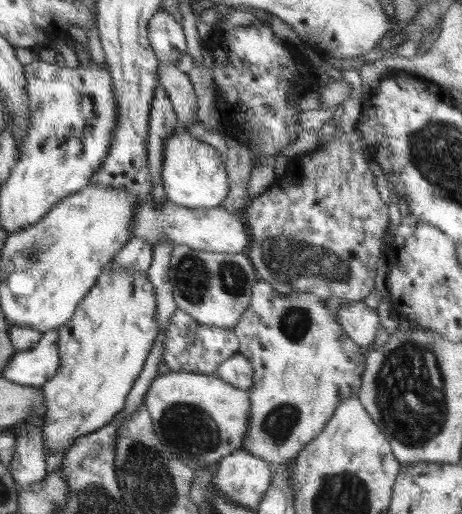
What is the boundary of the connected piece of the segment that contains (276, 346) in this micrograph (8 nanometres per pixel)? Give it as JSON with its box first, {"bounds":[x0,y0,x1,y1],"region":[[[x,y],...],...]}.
{"bounds":[233,279,365,467],"region":[[[259,279],[253,286],[252,298],[250,298],[250,304],[244,311],[241,319],[238,321],[236,326],[233,326],[233,331],[239,340],[238,352],[252,363],[254,374],[252,376],[252,388],[249,388],[249,396],[251,397],[251,420],[249,425],[249,432],[246,439],[242,443],[242,448],[246,451],[250,451],[251,454],[266,460],[272,464],[273,467],[283,464],[284,462],[294,461],[300,451],[310,443],[321,431],[324,426],[330,421],[333,413],[336,411],[338,404],[343,400],[348,399],[350,396],[357,395],[358,390],[361,389],[362,375],[365,371],[365,352],[360,345],[356,344],[352,339],[348,338],[348,335],[344,333],[342,325],[338,323],[336,313],[328,311],[324,307],[324,299],[312,294],[312,293],[290,293],[284,295],[279,293],[269,282]]]}

